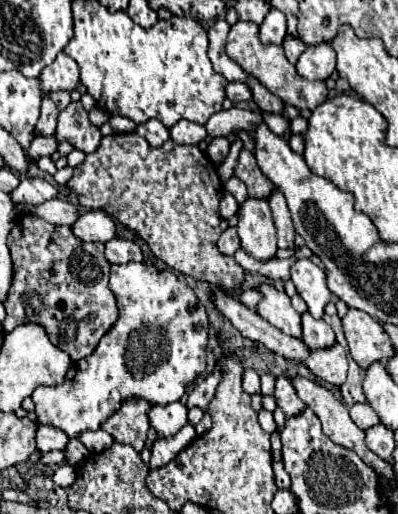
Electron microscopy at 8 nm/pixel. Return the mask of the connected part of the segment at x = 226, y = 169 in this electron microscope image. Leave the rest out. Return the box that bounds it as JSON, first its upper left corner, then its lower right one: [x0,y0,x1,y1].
[218,141,242,183]

